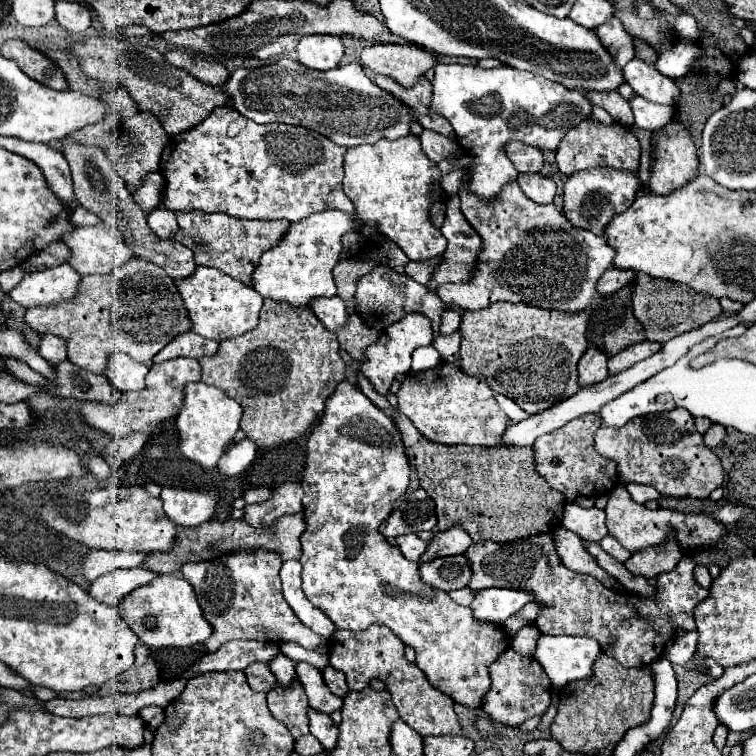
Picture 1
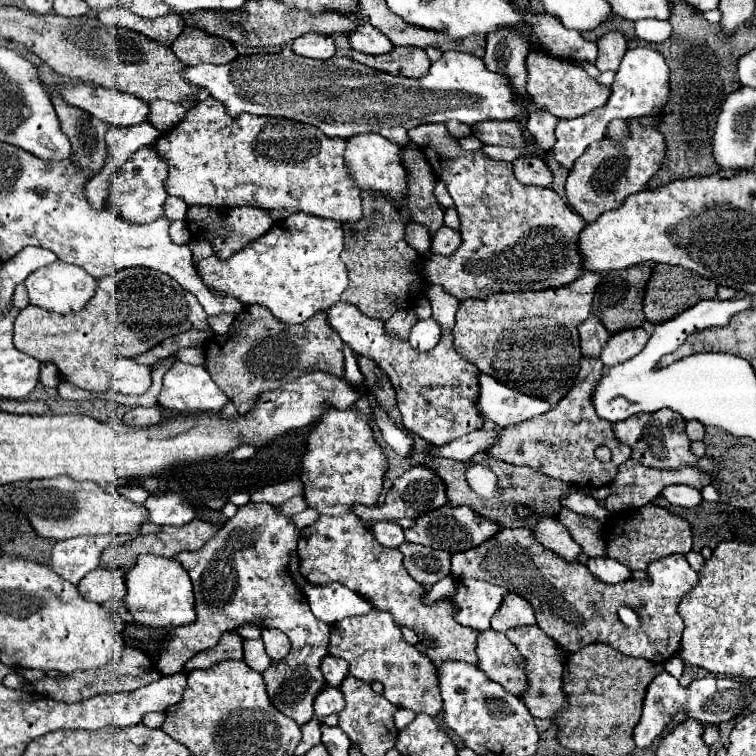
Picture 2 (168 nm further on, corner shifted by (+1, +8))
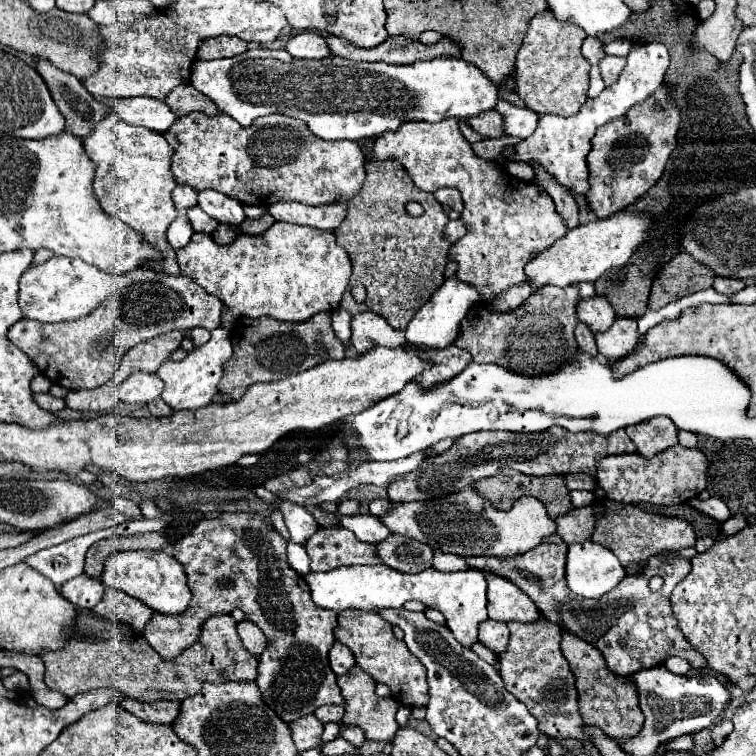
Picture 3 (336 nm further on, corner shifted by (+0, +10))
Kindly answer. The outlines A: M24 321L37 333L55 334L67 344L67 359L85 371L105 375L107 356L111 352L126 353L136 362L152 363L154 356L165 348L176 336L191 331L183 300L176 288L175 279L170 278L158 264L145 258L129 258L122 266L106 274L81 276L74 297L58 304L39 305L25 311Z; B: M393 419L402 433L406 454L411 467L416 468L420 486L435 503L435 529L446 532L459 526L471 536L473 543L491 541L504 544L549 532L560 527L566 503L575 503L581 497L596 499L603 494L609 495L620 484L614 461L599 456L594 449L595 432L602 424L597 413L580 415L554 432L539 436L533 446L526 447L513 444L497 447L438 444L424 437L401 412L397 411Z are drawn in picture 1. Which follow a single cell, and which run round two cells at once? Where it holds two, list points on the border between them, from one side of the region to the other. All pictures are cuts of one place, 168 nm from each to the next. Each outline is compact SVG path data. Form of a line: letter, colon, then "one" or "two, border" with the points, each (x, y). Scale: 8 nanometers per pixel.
A: one
B: two, border (533, 446), (535, 470), (567, 502)

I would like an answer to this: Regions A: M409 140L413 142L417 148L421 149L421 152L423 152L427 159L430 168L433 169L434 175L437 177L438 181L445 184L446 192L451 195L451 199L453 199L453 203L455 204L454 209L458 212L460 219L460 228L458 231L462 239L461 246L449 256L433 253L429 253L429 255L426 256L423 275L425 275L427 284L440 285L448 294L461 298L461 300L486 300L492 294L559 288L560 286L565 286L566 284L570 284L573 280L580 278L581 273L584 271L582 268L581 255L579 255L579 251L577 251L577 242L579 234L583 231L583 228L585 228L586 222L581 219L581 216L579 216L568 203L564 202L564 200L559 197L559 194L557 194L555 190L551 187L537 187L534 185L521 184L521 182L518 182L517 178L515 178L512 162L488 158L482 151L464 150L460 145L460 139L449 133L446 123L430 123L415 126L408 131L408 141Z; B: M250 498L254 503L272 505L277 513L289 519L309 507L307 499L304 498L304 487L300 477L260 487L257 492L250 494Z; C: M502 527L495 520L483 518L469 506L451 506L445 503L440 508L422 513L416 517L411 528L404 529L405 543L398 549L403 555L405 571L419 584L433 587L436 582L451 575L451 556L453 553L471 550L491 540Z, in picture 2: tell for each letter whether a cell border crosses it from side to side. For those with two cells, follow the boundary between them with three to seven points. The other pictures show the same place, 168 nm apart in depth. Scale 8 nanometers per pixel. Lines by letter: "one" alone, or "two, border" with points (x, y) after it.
A: one
B: two, border (303, 495), (298, 493), (284, 502), (273, 506)
C: two, border (406, 542), (409, 541), (424, 544), (435, 549), (442, 549), (448, 551), (451, 555)

